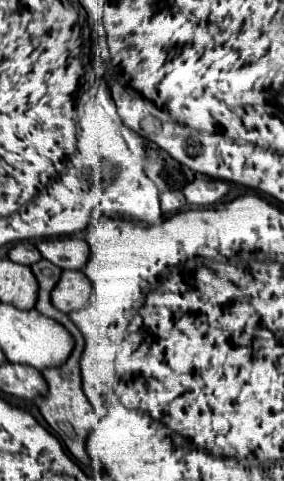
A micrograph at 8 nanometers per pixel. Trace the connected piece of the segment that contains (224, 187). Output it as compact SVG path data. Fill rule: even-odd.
M197 178L183 188L183 194L193 206L211 206L229 192L229 184L213 178Z

